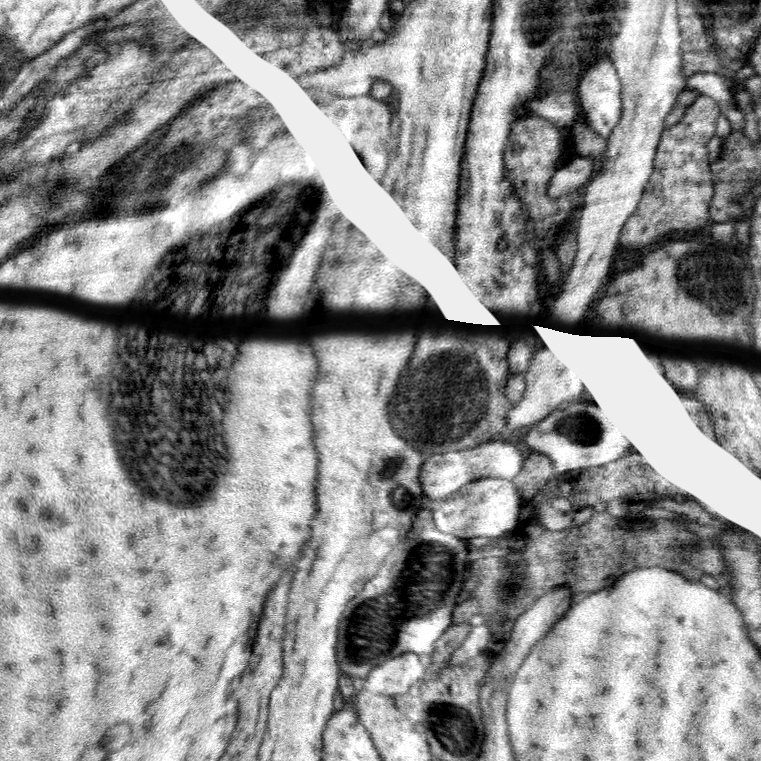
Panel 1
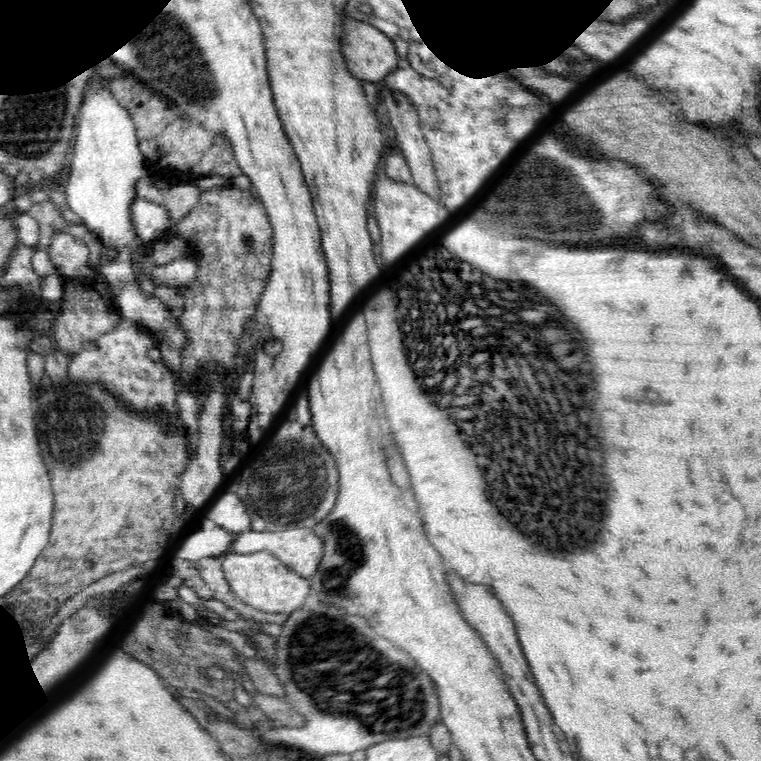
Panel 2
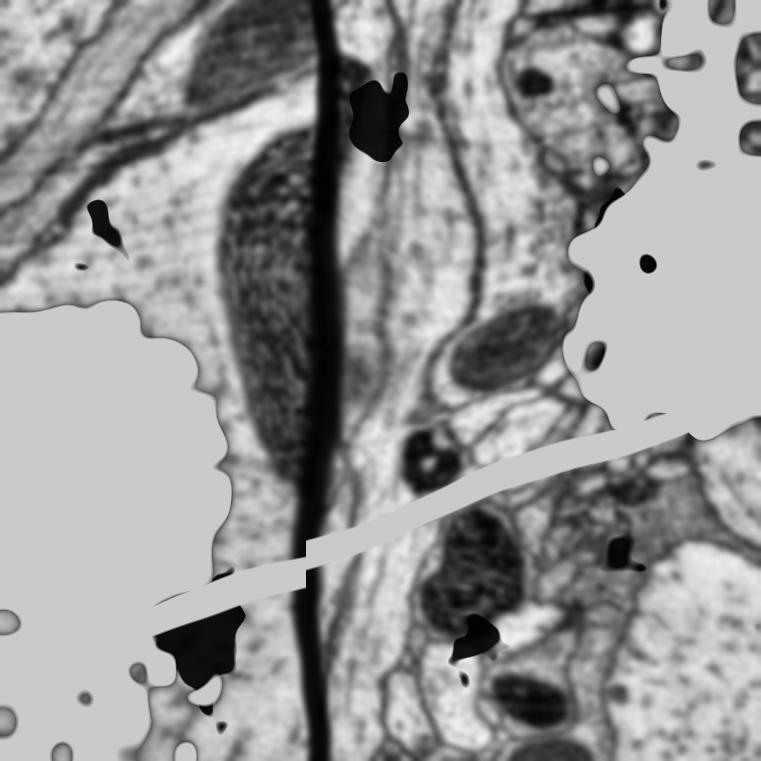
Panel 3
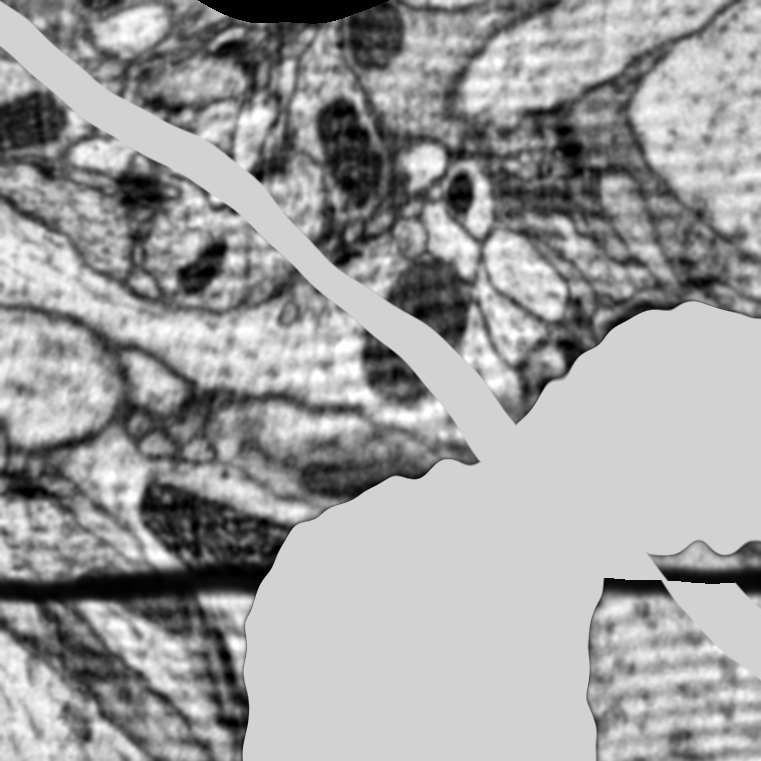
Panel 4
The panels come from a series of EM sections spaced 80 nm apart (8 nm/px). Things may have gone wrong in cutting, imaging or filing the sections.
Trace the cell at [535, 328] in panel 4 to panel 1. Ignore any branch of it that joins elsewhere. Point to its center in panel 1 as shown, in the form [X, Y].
[442, 476]

